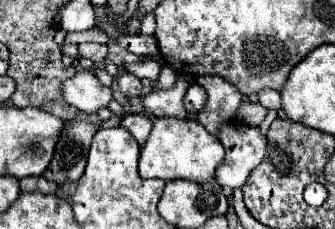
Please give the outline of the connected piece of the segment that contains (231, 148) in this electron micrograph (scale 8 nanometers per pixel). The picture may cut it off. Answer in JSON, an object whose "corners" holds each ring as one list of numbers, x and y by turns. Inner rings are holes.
{"corners":[[231,120,231,122,225,122,219,132,217,132,217,138,221,140,221,144,225,146,225,156,223,156,223,162,219,164,219,168,215,170,215,180,221,184,221,186,229,186,229,188,241,188,245,184,245,180,249,178,251,170,257,168,261,162,265,160,271,160,273,164,278,163,278,171,281,173,288,173,291,169,290,158,281,153,280,150,271,146,267,136,261,134,261,130,257,126,249,126,249,124,243,124,239,120]]}

